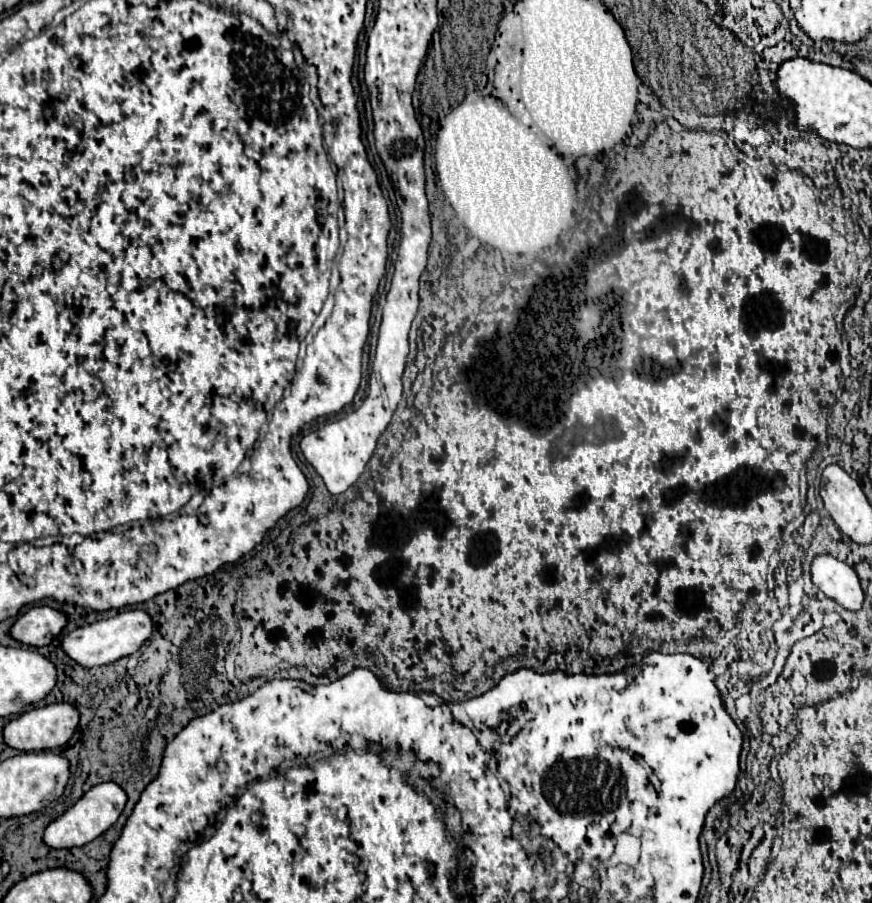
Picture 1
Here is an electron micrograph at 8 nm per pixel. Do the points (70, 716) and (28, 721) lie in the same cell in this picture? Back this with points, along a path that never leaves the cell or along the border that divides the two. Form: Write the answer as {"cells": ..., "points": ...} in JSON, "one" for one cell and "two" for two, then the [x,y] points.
{"cells":"one","points":[[49,715]]}

